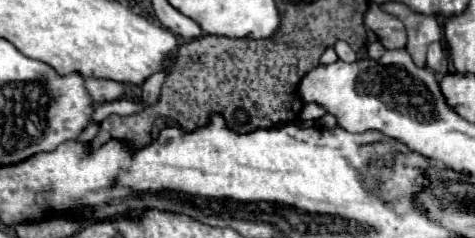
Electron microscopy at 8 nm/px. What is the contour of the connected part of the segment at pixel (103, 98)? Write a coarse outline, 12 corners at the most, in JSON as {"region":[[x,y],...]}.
{"region":[[85,79],[85,89],[95,103],[109,103],[125,87],[105,79]]}

